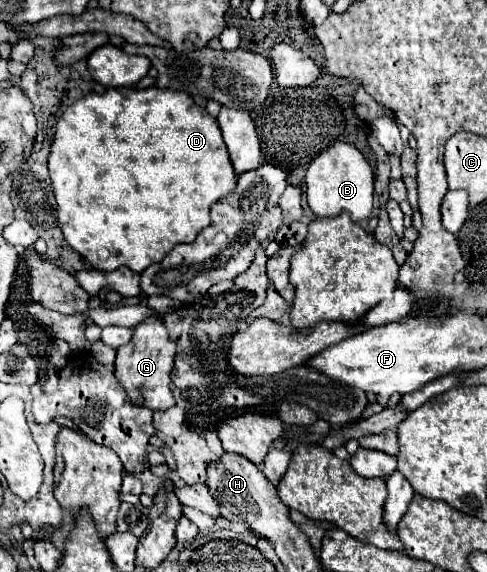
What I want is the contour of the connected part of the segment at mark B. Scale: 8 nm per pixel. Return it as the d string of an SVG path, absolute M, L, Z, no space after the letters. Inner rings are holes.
M334 143L328 151L320 153L306 171L306 193L308 205L316 213L316 217L332 217L340 211L348 211L352 221L362 221L370 217L372 211L372 187L374 173L364 155L348 145L348 143Z

